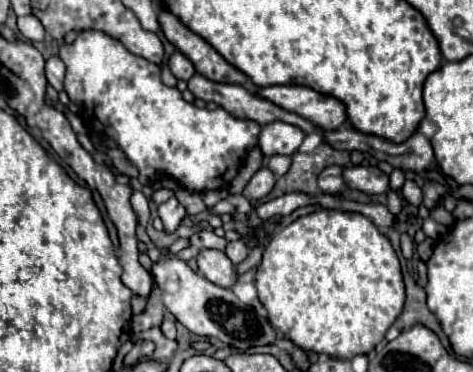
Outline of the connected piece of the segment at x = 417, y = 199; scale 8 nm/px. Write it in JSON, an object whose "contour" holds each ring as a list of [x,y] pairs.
{"contour":[[[406,180],[405,188],[409,188],[409,198],[406,201],[415,207],[421,206],[423,203],[423,194],[416,183],[412,180]]]}

